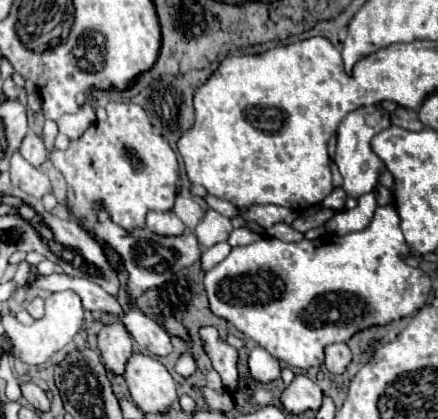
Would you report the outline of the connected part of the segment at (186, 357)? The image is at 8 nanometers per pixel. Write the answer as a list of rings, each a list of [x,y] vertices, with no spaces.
[[[186,351],[180,355],[180,359],[176,361],[174,365],[176,373],[182,375],[182,377],[190,377],[196,373],[196,359],[194,359],[194,353],[192,351]]]

